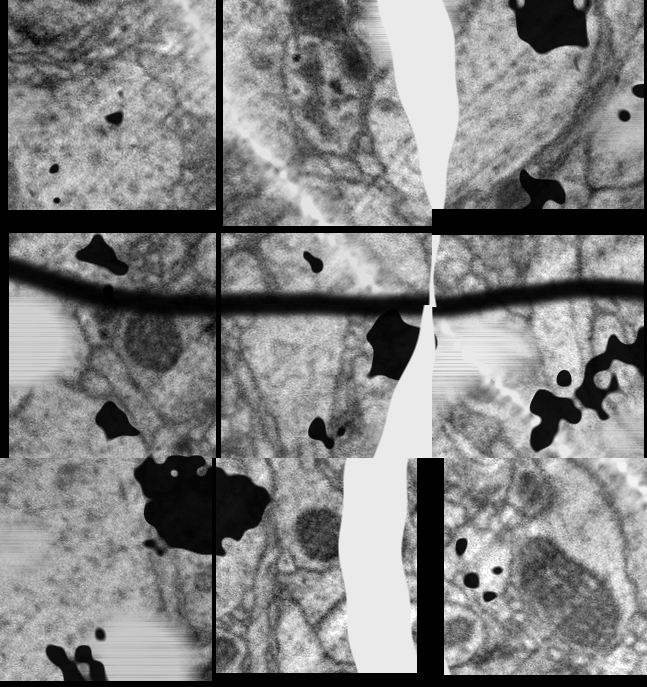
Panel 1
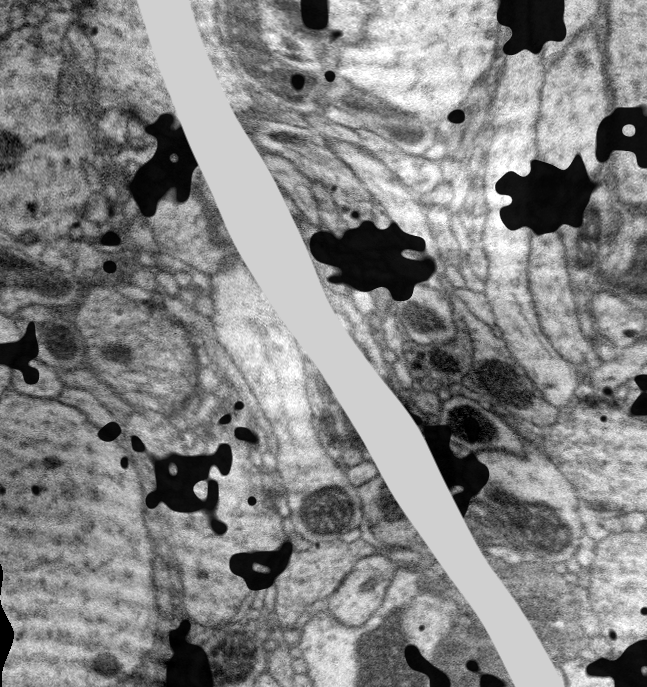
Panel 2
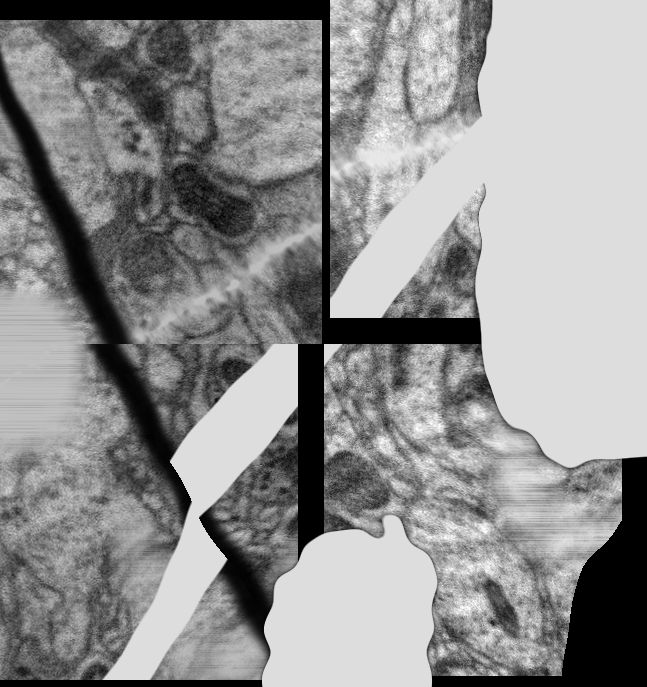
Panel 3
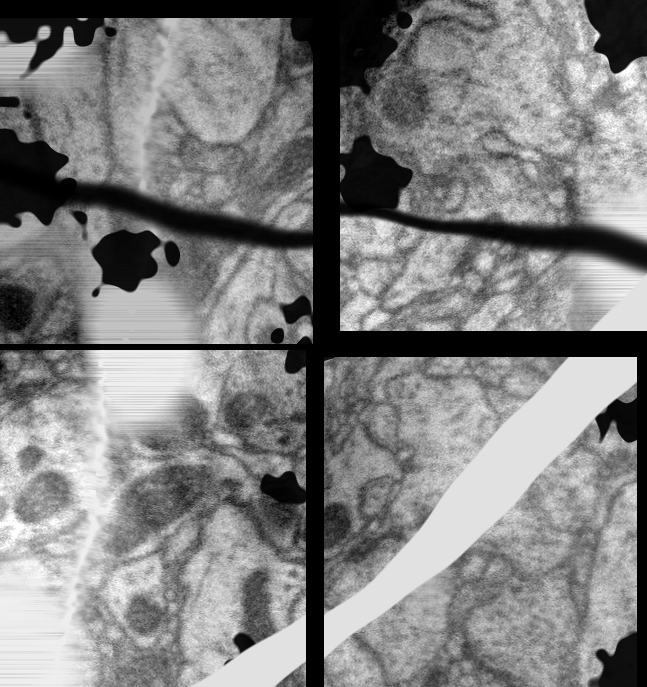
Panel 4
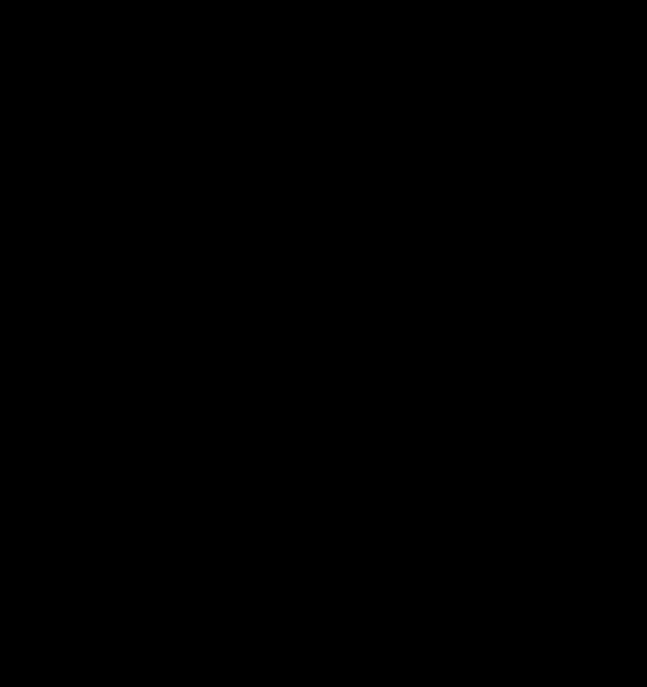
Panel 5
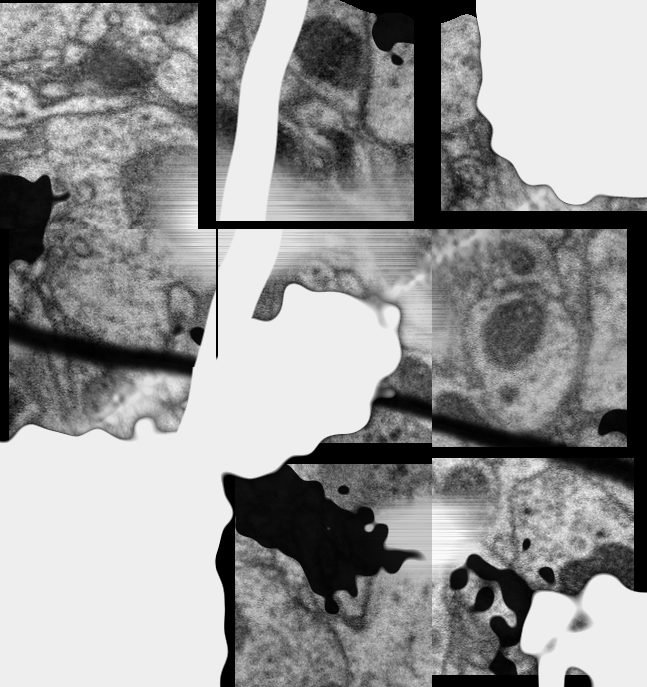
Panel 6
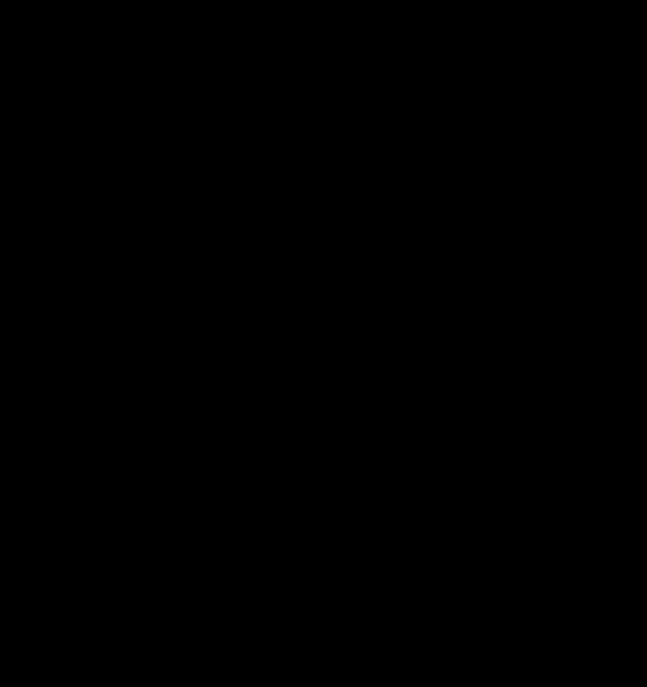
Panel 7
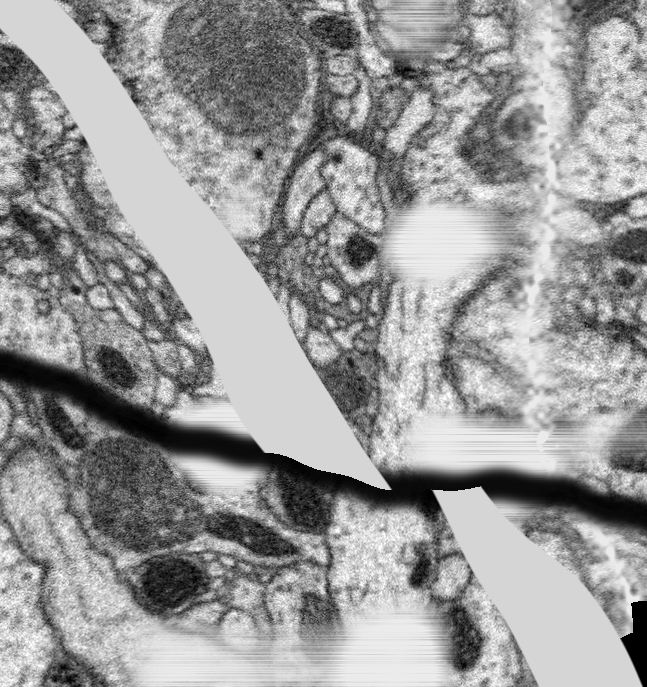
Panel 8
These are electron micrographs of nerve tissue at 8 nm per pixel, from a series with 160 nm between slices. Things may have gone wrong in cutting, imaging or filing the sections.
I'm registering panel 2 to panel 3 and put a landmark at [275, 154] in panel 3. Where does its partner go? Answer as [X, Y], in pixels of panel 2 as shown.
[444, 60]

